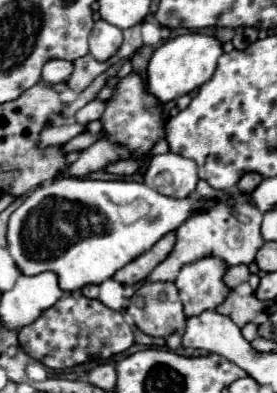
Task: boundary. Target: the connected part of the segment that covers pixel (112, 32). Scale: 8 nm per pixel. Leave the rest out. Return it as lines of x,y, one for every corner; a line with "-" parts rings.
98,20
90,34
90,54
98,62
104,62
112,58
120,46
122,46
122,30
104,20

